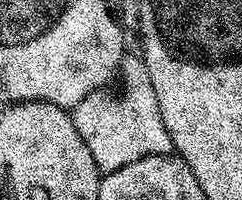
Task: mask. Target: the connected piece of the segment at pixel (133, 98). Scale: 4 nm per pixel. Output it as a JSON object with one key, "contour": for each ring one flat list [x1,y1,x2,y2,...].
{"contour":[[145,72,139,74,140,81,132,85,132,89,124,89,120,97,111,97,108,91,86,95,71,110,72,122,82,135,82,143,90,147,90,155,94,155,94,163,100,168,101,174,118,171,118,167,126,167,126,163,134,163,149,155,168,155,173,152,170,135,166,135,166,123,162,123,162,111,158,111,158,98,154,95,154,87,150,87,150,75]]}

